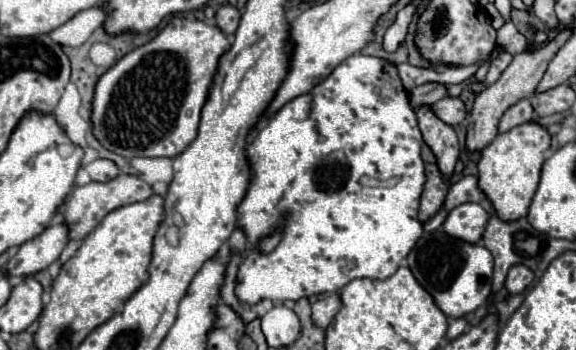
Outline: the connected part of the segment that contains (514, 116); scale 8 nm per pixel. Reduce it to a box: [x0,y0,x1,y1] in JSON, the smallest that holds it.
[499,99,533,133]

